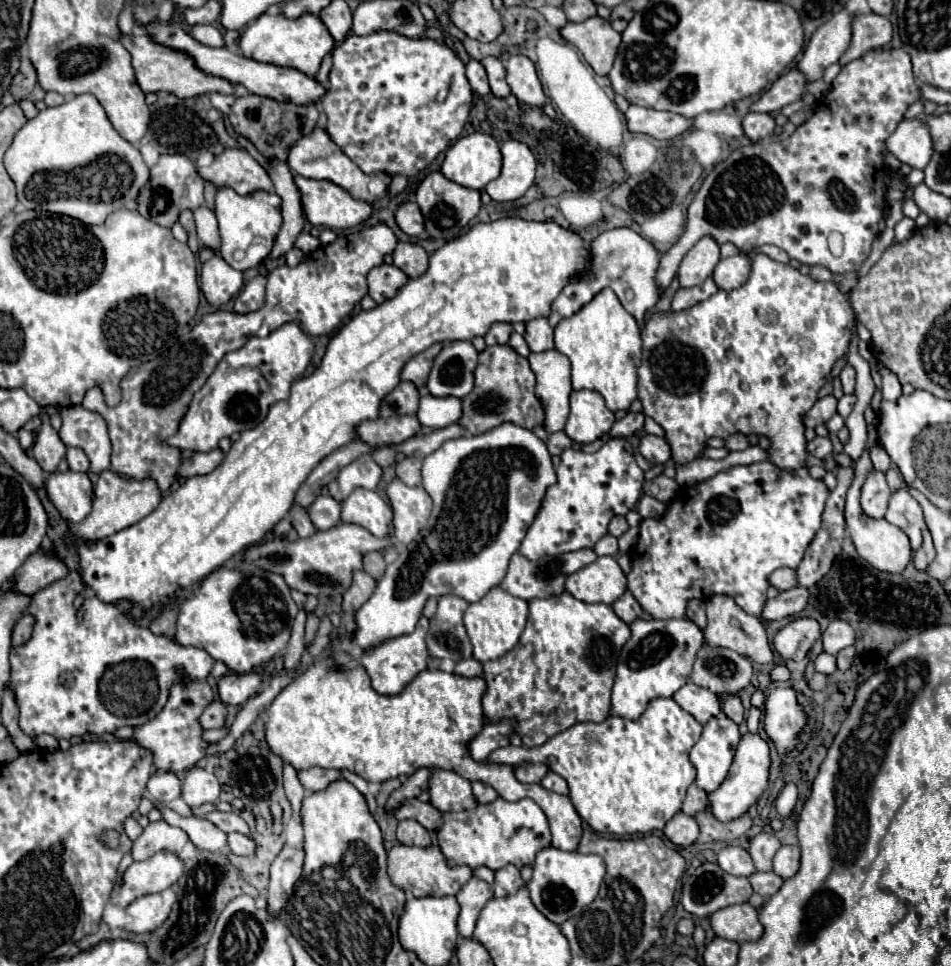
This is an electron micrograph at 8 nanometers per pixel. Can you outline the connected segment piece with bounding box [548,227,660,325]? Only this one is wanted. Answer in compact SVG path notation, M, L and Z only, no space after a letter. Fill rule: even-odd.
M620 227L620 229L612 229L612 231L606 231L600 237L596 237L590 245L590 251L592 251L590 275L582 281L576 281L576 283L570 283L564 287L564 291L552 303L552 315L548 317L548 321L558 323L560 319L574 315L600 289L610 287L618 295L622 307L642 325L646 313L656 305L656 301L660 297L660 287L656 285L656 279L654 279L658 263L660 263L658 249L648 239L638 235L636 231L632 231L628 227Z

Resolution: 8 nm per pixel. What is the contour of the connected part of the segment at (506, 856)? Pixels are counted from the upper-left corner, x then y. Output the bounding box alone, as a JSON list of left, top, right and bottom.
[436,797,552,871]

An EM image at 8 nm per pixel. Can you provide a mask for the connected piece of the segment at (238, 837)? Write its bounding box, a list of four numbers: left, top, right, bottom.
[228,833,256,857]

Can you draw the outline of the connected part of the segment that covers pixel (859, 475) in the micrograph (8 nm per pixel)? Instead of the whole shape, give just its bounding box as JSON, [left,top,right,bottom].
[844,407,912,573]

